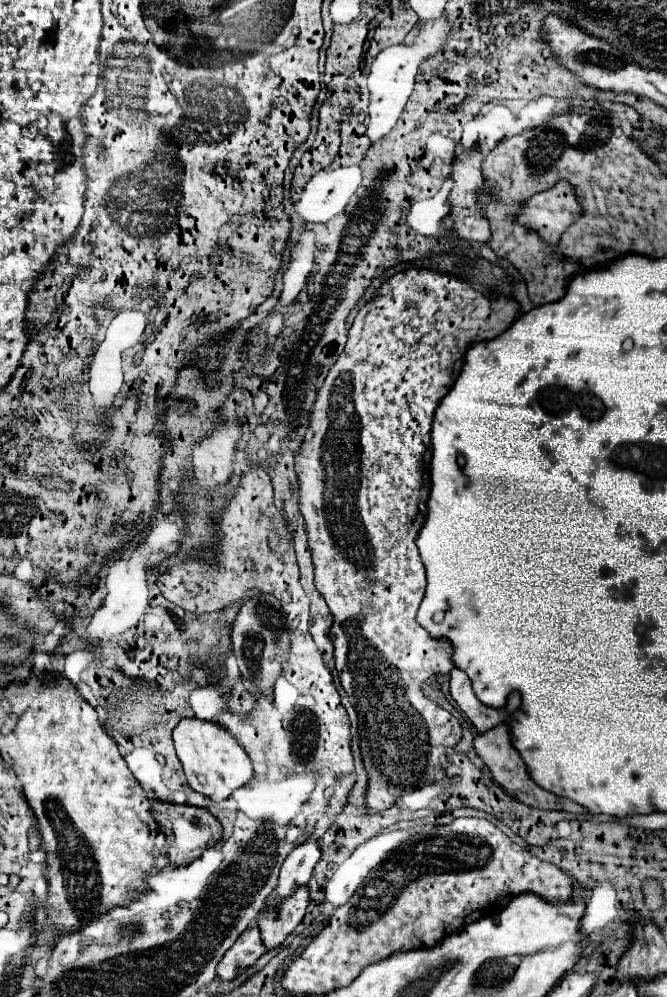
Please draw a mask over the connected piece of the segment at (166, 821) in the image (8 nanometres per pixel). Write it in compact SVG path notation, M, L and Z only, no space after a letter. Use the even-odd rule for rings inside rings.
M153 801L153 815L165 831L165 839L169 843L169 861L175 865L187 865L195 861L211 843L221 839L221 823L205 809L189 807L189 805L169 805L161 801Z

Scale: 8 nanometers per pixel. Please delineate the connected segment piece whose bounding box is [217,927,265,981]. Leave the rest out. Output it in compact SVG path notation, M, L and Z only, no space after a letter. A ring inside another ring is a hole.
M247 929L235 945L225 953L225 957L217 965L217 977L219 981L231 981L239 973L243 973L247 967L255 965L255 961L265 953L261 933L259 929Z

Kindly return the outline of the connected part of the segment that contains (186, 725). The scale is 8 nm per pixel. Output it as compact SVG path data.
M183 719L173 731L173 741L187 783L191 785L191 789L213 801L227 799L235 789L247 785L253 777L249 755L237 743L237 739L221 725L213 725L199 719Z

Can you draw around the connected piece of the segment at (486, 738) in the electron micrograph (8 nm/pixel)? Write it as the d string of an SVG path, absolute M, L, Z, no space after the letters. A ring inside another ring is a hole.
M505 723L481 733L479 737L475 737L475 751L481 757L481 761L487 765L487 769L491 771L493 779L497 781L499 787L503 787L511 797L517 797L517 801L523 801L525 805L537 807L537 809L553 809L553 811L569 811L569 813L589 813L583 805L565 799L565 797L557 797L545 789L541 789L537 783L533 783L533 779L529 777L525 763L521 759L521 755L517 753L517 749L511 743L511 735L509 729L505 727Z

